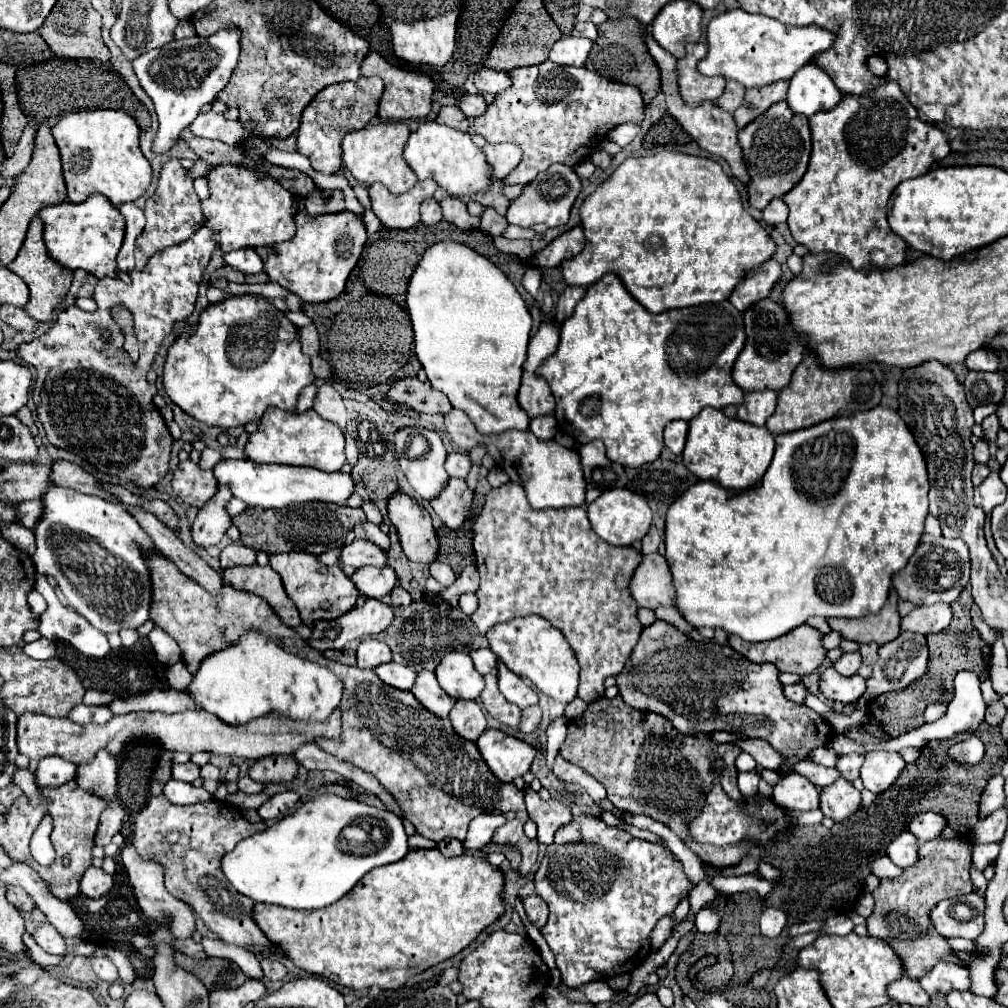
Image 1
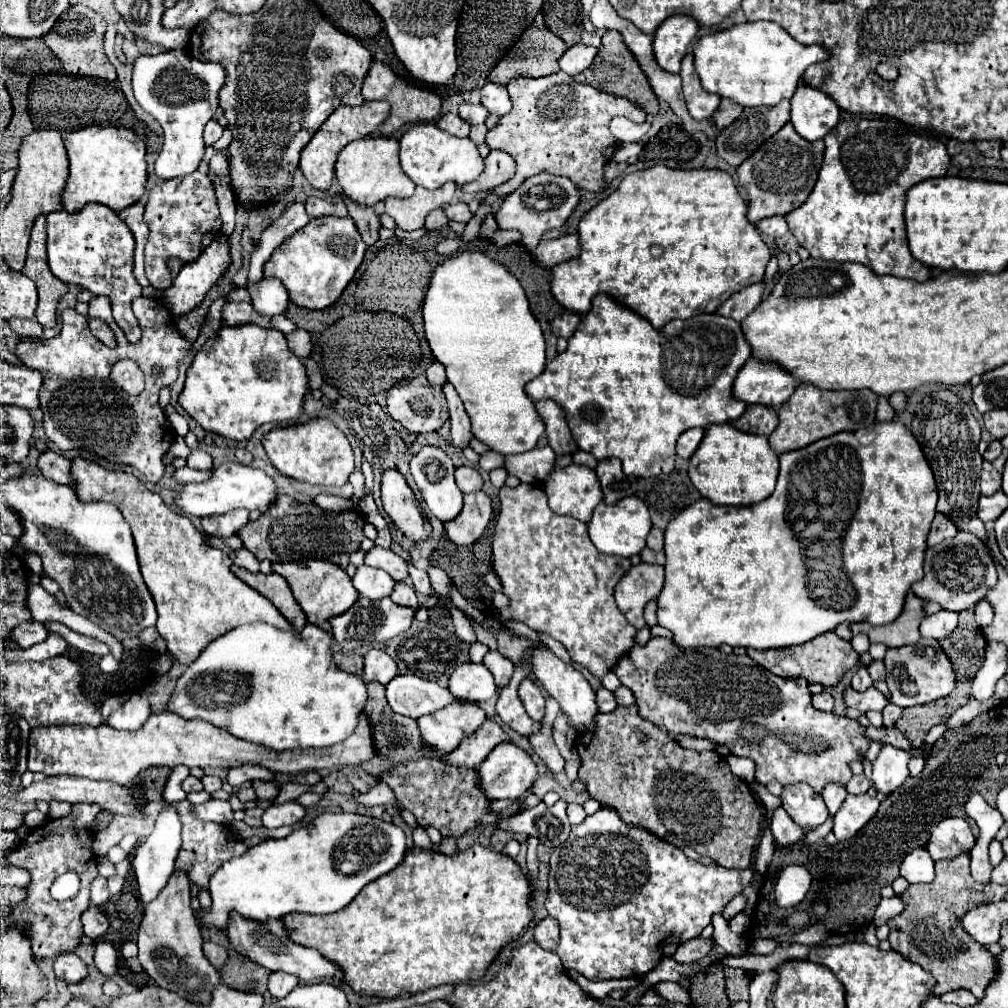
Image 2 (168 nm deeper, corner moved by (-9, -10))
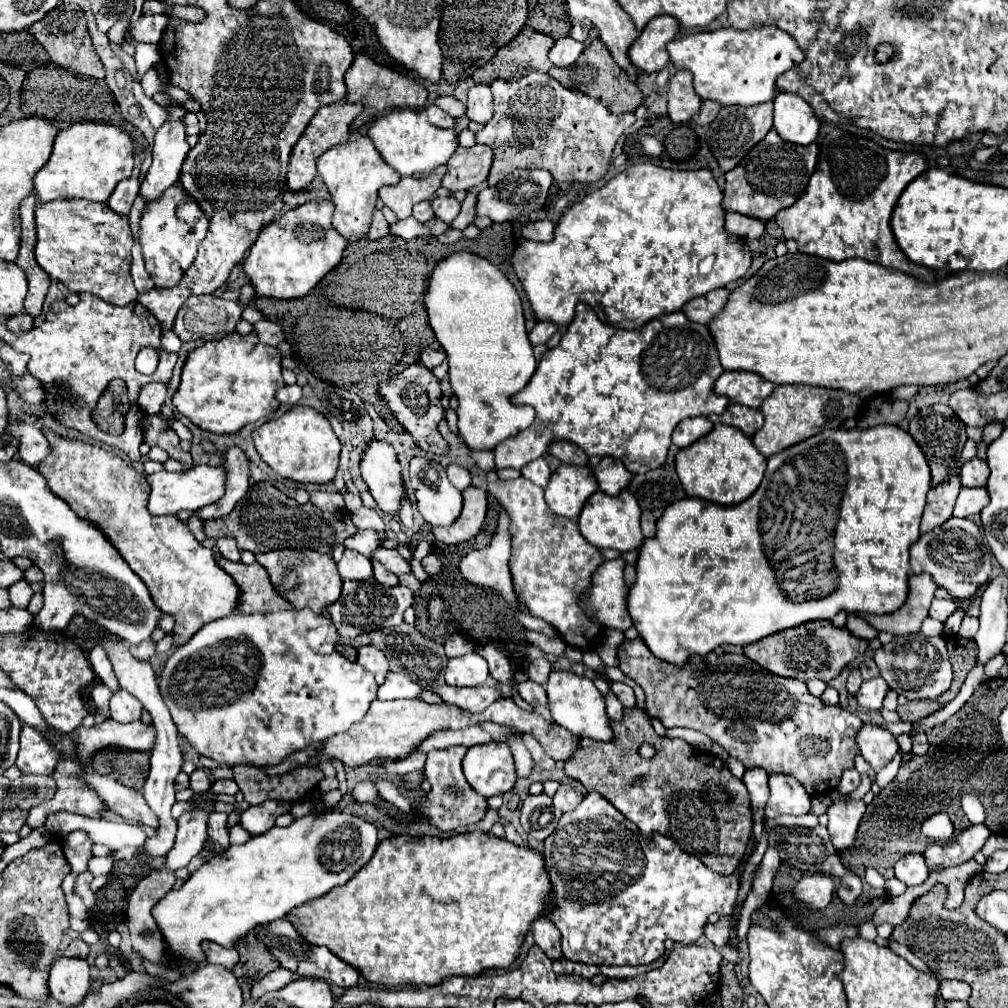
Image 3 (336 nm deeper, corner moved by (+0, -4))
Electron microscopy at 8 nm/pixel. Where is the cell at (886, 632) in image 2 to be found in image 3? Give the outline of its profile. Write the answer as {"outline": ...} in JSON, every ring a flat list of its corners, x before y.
{"outline":[[919,573,909,579,909,597,901,609,889,615,861,615,869,625,879,631,891,631,895,635,911,635,921,629,923,619,929,615,931,601,937,585,929,573]]}

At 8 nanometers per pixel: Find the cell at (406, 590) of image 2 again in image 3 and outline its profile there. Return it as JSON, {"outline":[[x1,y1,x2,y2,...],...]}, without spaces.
{"outline":[[373,559,373,575,375,575,375,579,377,579,381,585,385,585,385,587,393,587,393,585,399,583,399,577,393,575,391,571,387,571,377,559]]}

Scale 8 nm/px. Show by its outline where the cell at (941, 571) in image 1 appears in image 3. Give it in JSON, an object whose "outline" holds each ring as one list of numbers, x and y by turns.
{"outline":[[951,517,941,527,923,533,911,547,911,571,931,573,933,579,937,579,939,587,947,589,959,599,973,595,979,585,989,579,991,573,991,555,987,551,987,543,981,535,981,529,971,519]]}

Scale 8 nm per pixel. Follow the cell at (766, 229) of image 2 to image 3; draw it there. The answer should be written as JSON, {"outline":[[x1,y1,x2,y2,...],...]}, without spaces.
{"outline":[[727,211,725,213,725,231,743,241,753,241,763,235,765,223,761,223,757,219,749,219,745,215,737,215,733,211]]}

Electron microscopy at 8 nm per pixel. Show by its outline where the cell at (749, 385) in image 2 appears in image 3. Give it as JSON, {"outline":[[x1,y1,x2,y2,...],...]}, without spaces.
{"outline":[[723,371,713,385,717,395,725,395,735,403,759,409,763,399,775,389,773,383,747,371]]}

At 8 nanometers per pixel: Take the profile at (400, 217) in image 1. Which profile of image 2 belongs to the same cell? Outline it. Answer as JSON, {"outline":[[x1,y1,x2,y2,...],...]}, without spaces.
{"outline":[[454,183,442,185,442,189,428,191,422,187,416,187,416,193,408,199,398,199,398,197,386,197,384,207,386,215,390,215,396,221,396,227,404,231,416,231,424,227,424,219,430,211,448,205,454,199,456,193]]}

